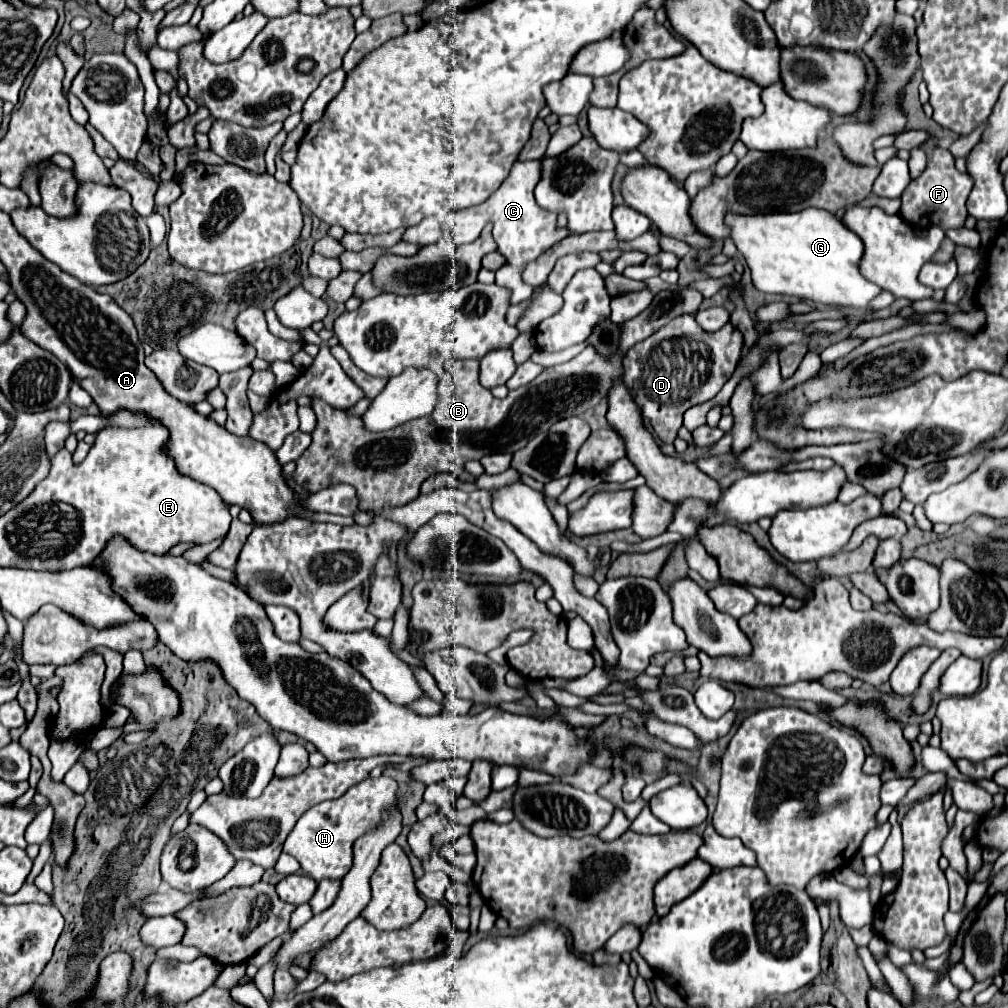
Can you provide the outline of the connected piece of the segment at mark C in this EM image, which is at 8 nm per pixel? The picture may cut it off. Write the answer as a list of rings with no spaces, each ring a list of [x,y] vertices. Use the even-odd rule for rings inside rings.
[[[531,160],[531,162],[515,162],[511,168],[509,178],[501,184],[501,188],[483,204],[475,208],[467,208],[463,212],[457,212],[453,220],[443,222],[443,238],[451,240],[453,244],[467,244],[479,238],[481,230],[491,224],[493,226],[493,238],[497,242],[497,250],[505,256],[507,263],[495,273],[495,283],[500,286],[507,286],[515,290],[515,300],[511,304],[519,304],[527,300],[533,292],[533,286],[523,282],[523,268],[531,260],[537,260],[547,248],[551,248],[555,242],[565,238],[569,234],[567,228],[557,228],[557,216],[553,212],[545,212],[537,206],[533,198],[533,190],[539,182],[541,176],[541,162]],[[467,218],[467,220],[465,220]]]

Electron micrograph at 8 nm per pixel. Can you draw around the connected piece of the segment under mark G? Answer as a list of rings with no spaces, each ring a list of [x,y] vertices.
[[[805,208],[801,212],[781,212],[781,214],[765,214],[765,216],[727,216],[731,226],[731,238],[739,254],[751,268],[753,284],[757,290],[767,294],[787,294],[799,300],[809,300],[815,304],[835,306],[835,308],[857,308],[865,310],[869,304],[881,294],[877,284],[865,280],[859,270],[859,262],[863,256],[861,238],[851,232],[841,220],[821,208]]]

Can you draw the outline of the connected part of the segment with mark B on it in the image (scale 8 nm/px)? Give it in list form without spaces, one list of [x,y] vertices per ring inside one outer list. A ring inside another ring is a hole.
[[[683,286],[677,292],[669,292],[669,290],[659,292],[647,310],[643,310],[639,316],[623,322],[625,328],[623,328],[621,346],[619,346],[617,354],[613,354],[611,358],[603,358],[591,346],[587,346],[573,360],[545,368],[527,386],[509,390],[509,394],[503,400],[495,398],[487,388],[483,388],[479,384],[477,360],[449,360],[445,364],[443,376],[437,380],[439,398],[437,398],[435,410],[429,416],[411,420],[411,422],[401,424],[399,428],[393,428],[387,432],[379,432],[379,434],[365,432],[359,416],[347,416],[343,410],[335,410],[329,404],[323,404],[321,400],[313,400],[311,408],[317,416],[317,426],[311,432],[313,442],[303,452],[303,456],[297,460],[295,480],[301,486],[307,486],[311,492],[317,492],[317,490],[327,488],[337,482],[353,484],[357,488],[357,496],[359,496],[361,506],[369,508],[369,510],[379,510],[387,504],[395,504],[395,506],[407,504],[409,500],[413,500],[419,494],[419,486],[423,484],[423,480],[435,472],[453,472],[457,476],[457,480],[473,482],[475,478],[463,470],[463,464],[467,460],[481,460],[487,454],[513,454],[513,452],[521,450],[533,436],[549,430],[555,422],[559,422],[563,418],[571,418],[571,416],[581,416],[583,412],[593,410],[607,396],[607,392],[611,388],[611,380],[615,376],[623,374],[621,358],[627,352],[627,348],[649,338],[653,332],[657,332],[661,326],[665,326],[675,316],[695,314],[699,310],[701,302],[703,302],[703,294],[693,286]]]

